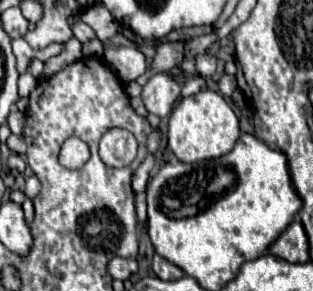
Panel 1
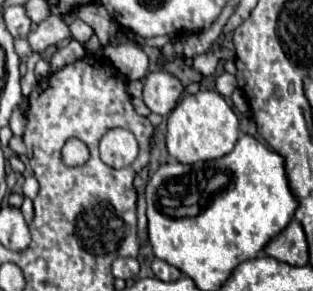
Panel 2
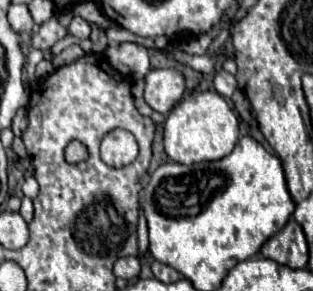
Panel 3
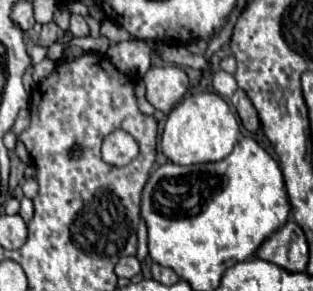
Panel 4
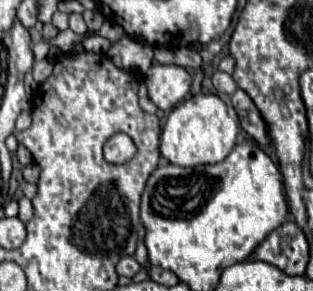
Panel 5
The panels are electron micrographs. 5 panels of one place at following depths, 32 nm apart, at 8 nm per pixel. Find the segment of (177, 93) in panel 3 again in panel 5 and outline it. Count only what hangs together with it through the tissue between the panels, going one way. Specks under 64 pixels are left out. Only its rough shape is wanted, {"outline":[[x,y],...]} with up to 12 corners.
{"outline":[[152,64],[144,74],[150,100],[170,112],[192,88],[182,66]]}

